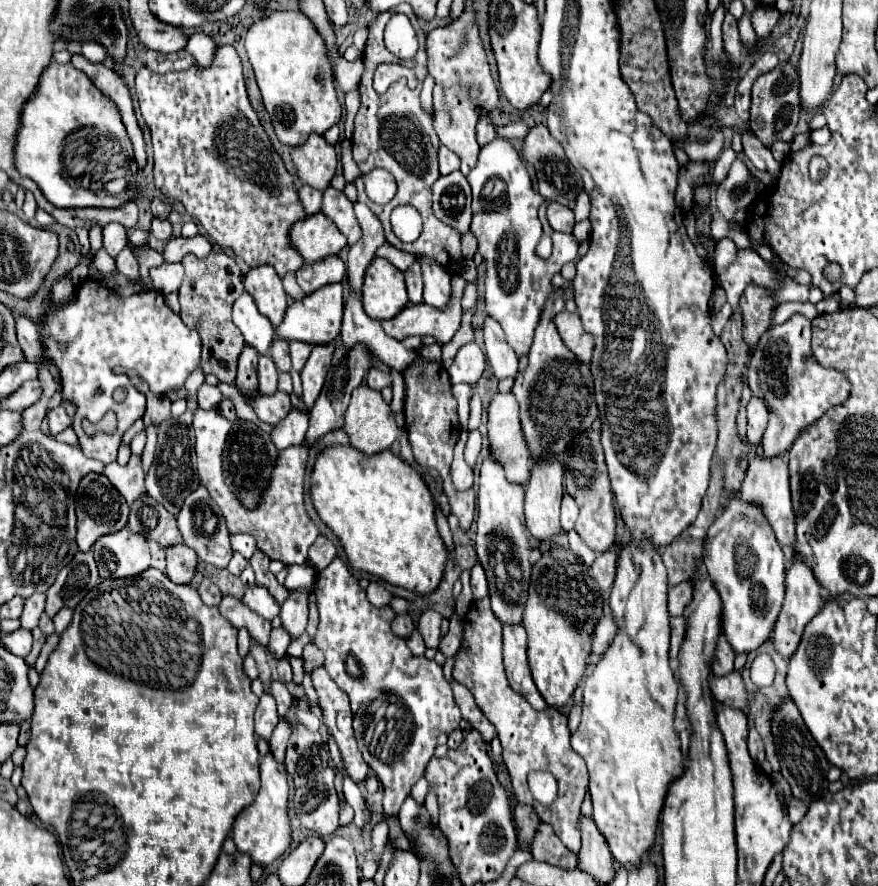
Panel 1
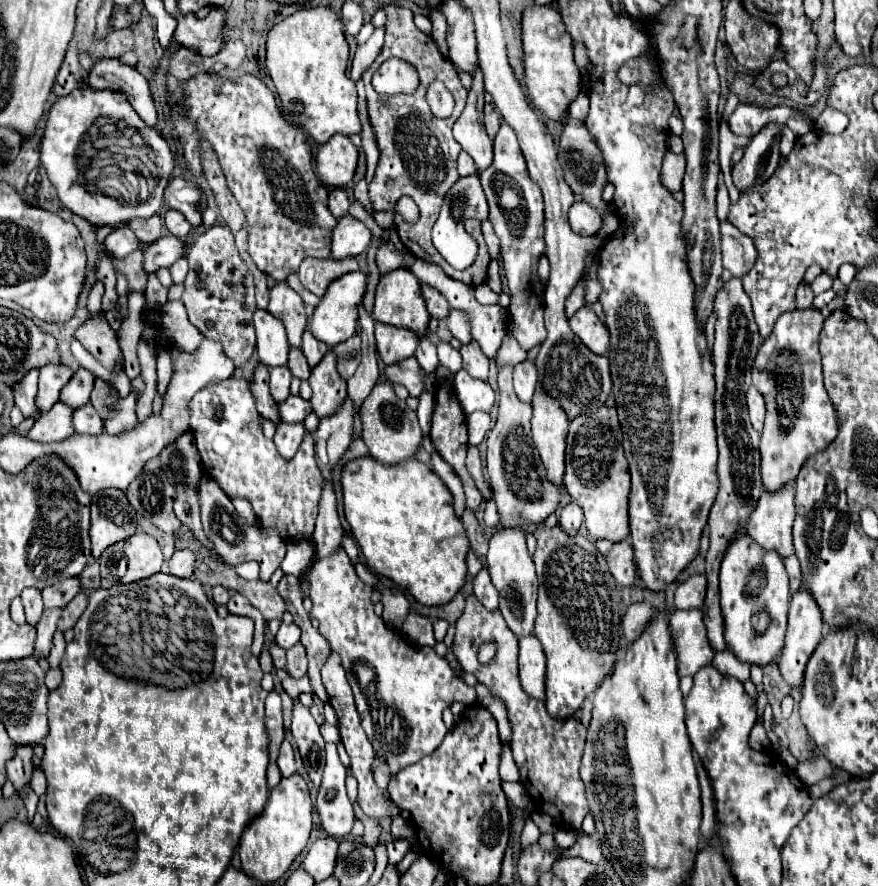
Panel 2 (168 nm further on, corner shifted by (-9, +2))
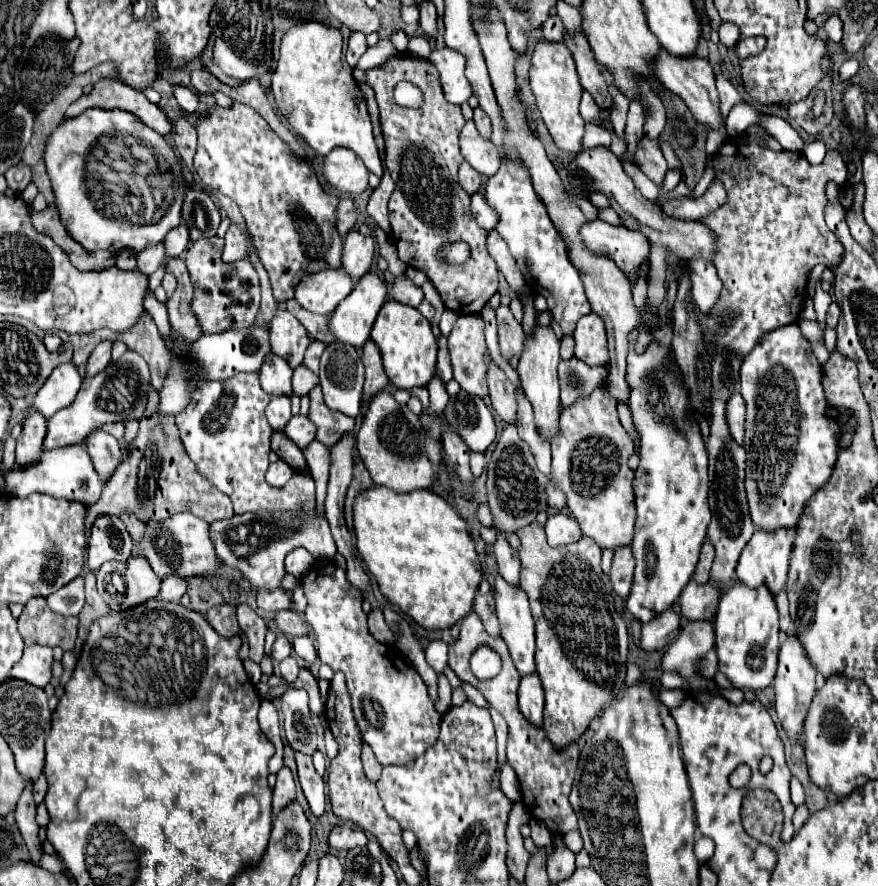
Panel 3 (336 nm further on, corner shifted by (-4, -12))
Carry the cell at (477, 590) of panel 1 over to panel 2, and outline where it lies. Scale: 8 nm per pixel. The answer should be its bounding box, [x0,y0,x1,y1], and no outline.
[472,568,498,610]

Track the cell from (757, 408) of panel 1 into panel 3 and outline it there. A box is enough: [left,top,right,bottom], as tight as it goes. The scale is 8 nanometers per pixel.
[727,392,745,444]

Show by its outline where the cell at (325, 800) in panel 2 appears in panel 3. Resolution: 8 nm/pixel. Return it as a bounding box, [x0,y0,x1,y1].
[329,826,367,850]

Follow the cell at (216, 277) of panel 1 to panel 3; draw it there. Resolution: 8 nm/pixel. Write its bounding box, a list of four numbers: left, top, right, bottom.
[187,236,259,334]

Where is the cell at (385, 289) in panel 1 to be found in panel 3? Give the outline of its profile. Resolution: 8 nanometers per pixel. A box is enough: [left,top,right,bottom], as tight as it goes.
[371,300,437,390]

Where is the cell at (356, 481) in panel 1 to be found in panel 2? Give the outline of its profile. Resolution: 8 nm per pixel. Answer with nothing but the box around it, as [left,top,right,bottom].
[342,456,470,606]

